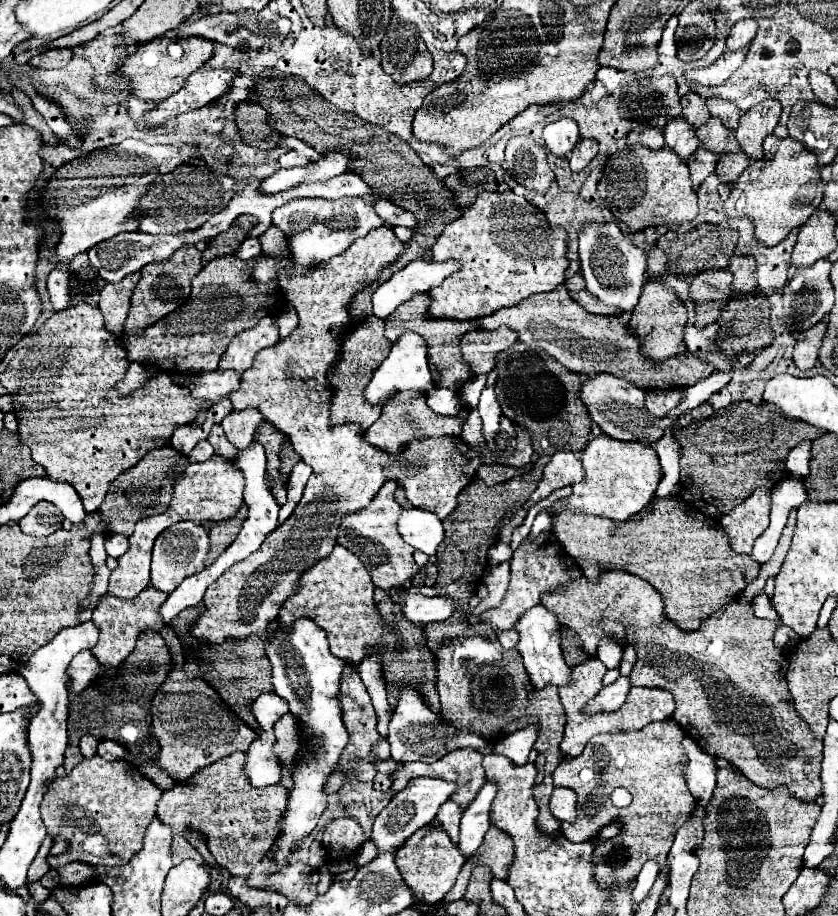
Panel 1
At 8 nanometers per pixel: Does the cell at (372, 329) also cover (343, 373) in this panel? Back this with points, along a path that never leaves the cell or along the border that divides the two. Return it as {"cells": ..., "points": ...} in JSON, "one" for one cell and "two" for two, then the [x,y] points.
{"cells":"one","points":[[355,351]]}

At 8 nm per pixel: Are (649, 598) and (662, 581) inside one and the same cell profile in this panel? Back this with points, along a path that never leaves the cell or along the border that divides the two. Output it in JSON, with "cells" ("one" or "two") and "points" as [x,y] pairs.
{"cells":"two","points":[[633,575],[639,576],[642,580],[645,580],[645,583],[651,584],[660,593],[660,596],[664,599],[663,615],[665,619],[668,619]]}

